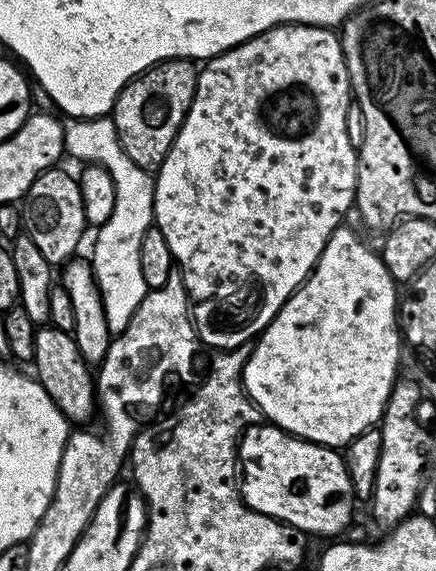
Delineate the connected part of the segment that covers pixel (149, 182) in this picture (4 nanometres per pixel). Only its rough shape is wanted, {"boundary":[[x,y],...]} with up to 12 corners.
{"boundary":[[111,115],[69,119],[69,157],[114,178],[90,267],[109,333],[150,291],[140,247],[154,224],[153,173],[134,166]]}

